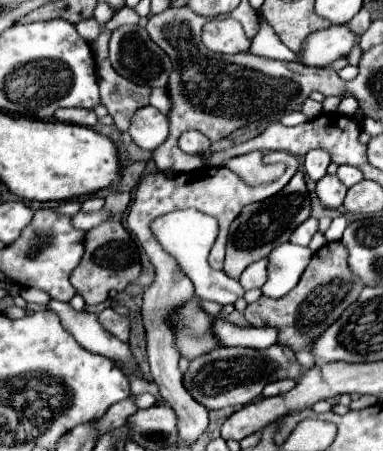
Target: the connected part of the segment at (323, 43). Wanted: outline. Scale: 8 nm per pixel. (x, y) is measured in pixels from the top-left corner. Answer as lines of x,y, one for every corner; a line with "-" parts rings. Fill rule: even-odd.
348,24
330,26
326,30
310,34
310,38
306,38
304,42
300,56
306,66
322,68
338,58
348,56
354,44
358,44
358,36
350,30

